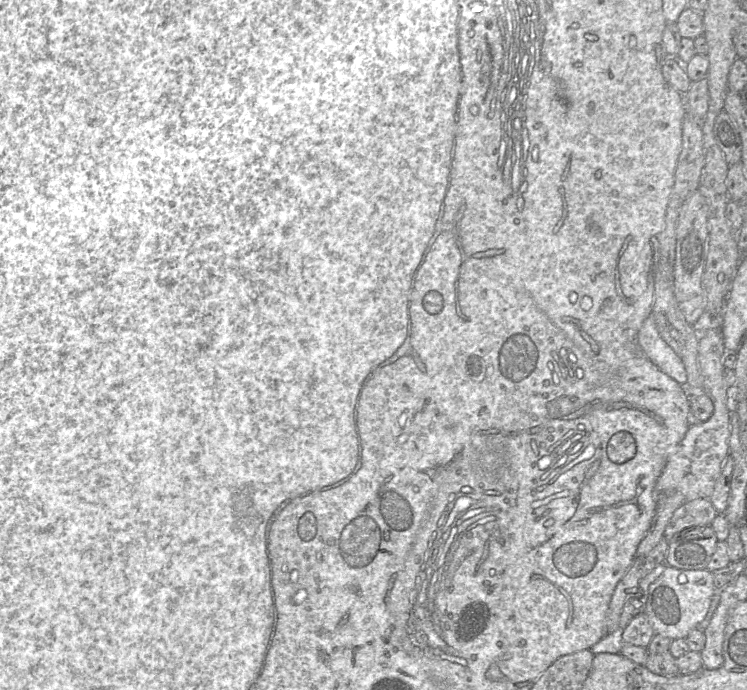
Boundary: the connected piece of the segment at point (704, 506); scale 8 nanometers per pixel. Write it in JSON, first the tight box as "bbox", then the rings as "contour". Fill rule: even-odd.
{"bbox":[664,499,717,540],"contour":[[[710,499],[685,502],[673,513],[665,528],[664,537],[668,540],[685,528],[711,525],[717,514]]]}

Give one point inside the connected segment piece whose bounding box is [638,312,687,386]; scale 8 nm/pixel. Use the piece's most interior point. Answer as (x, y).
(655, 348)

